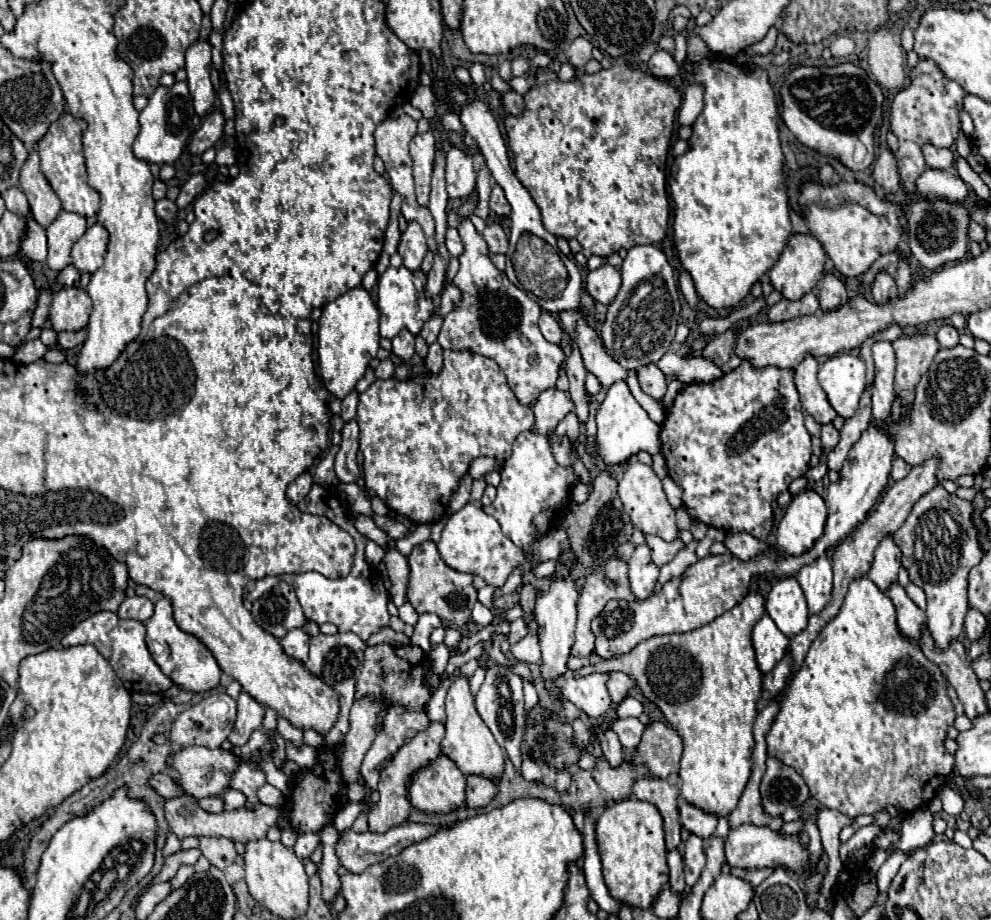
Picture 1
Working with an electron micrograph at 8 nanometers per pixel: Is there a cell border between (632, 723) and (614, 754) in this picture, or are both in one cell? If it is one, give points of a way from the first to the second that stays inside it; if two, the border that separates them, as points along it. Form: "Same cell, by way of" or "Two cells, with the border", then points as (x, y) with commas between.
Two cells, with the border (610, 727), (612, 728), (612, 731), (616, 733), (618, 739), (620, 740), (620, 743), (622, 744), (622, 747), (625, 748), (627, 752)

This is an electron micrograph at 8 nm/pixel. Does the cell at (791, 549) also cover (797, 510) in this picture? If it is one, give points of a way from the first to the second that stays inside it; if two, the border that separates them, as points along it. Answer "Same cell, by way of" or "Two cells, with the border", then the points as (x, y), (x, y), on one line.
Same cell, by way of (792, 537)

